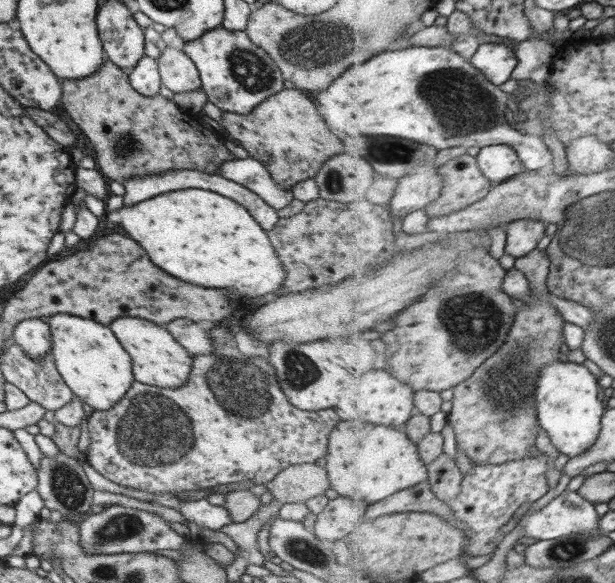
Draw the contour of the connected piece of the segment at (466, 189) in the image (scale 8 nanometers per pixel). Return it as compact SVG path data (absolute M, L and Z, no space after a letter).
M458 156L439 168L446 188L452 188L456 196L444 196L427 206L431 218L464 210L478 203L492 188L492 181L482 172L474 156Z

